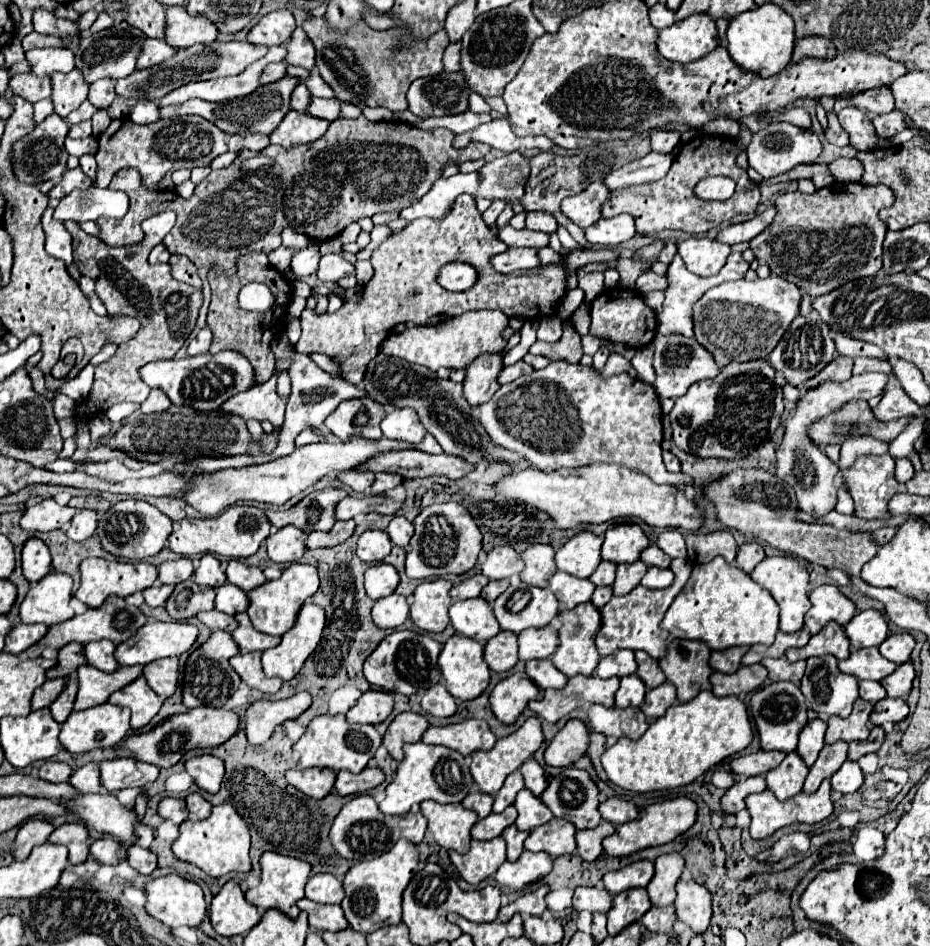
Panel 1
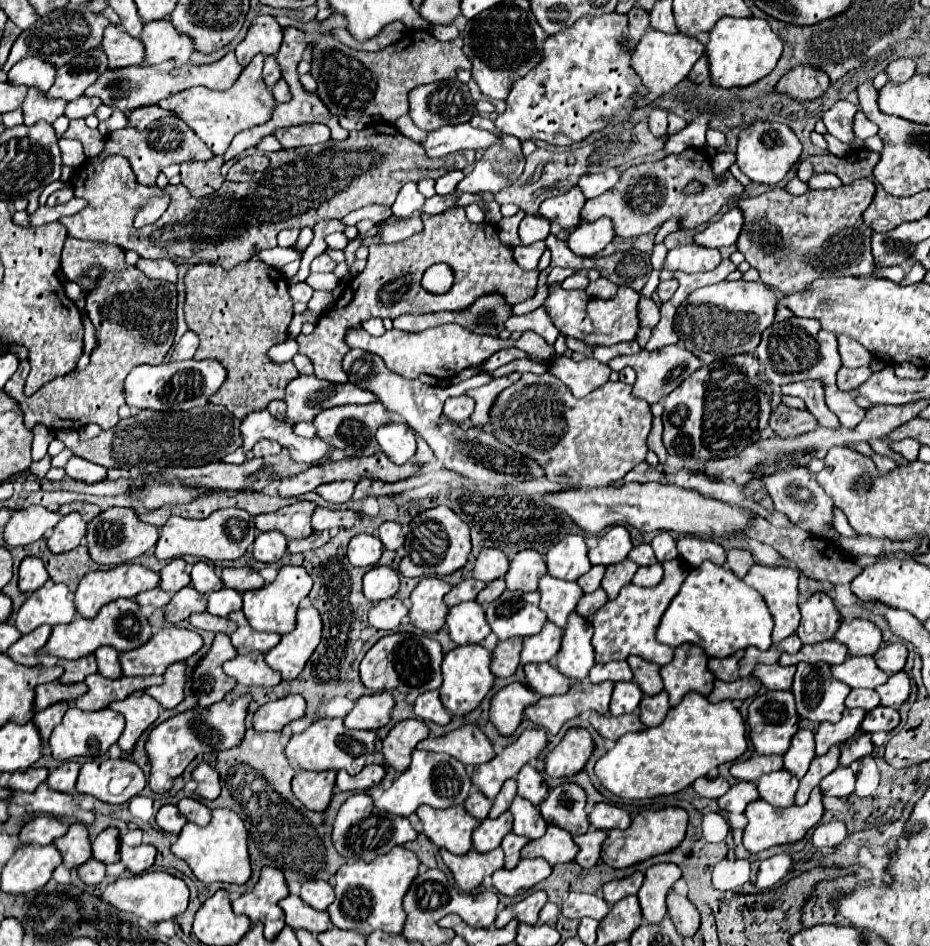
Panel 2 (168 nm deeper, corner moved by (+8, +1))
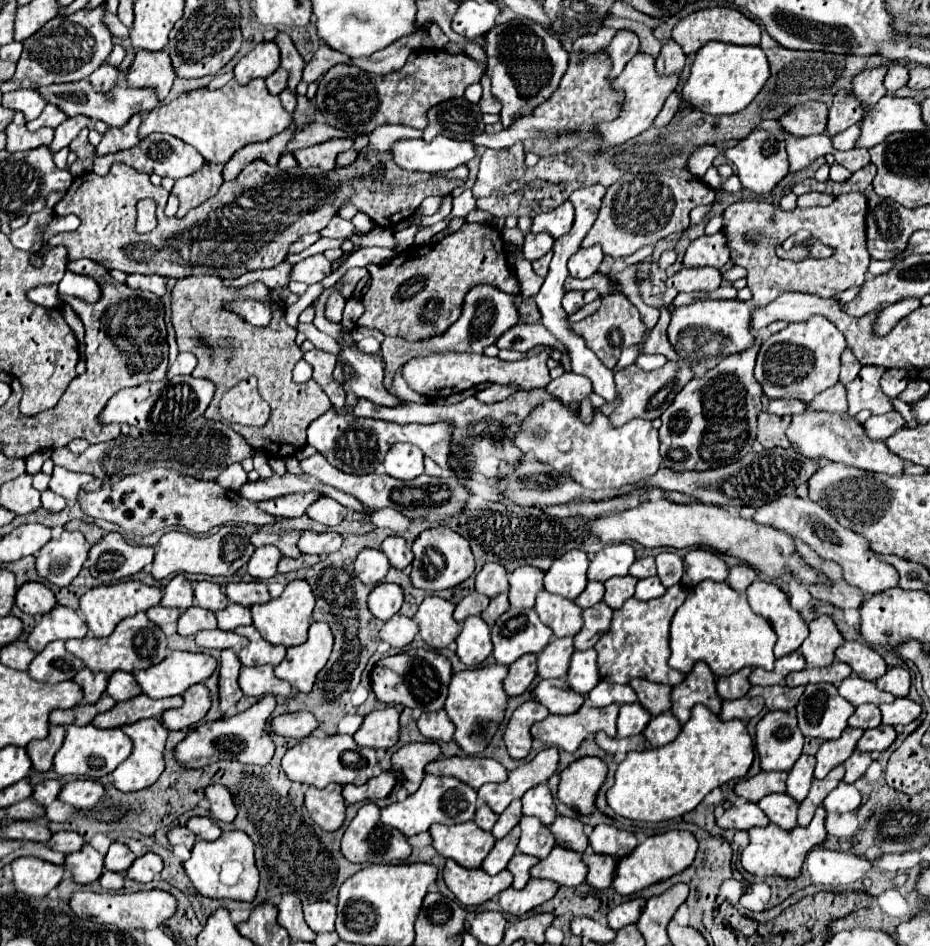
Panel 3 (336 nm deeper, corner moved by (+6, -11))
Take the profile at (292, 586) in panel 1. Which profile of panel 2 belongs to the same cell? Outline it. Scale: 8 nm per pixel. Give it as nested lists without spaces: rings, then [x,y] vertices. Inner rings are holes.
[[[284,565],[278,571],[278,577],[264,585],[262,589],[252,589],[244,593],[244,615],[254,631],[270,631],[270,633],[290,633],[296,627],[296,609],[302,597],[306,597],[312,589],[312,579],[304,567],[294,567],[294,565]]]

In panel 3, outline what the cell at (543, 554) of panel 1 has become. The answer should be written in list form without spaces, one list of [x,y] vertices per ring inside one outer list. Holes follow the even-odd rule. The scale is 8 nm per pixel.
[[[530,565],[518,567],[514,573],[510,573],[510,591],[508,591],[510,605],[520,609],[534,607],[534,599],[538,591],[544,589],[542,579],[544,579],[544,573]]]

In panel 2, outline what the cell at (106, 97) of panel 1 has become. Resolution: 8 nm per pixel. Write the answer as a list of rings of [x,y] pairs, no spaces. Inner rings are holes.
[[[80,95],[78,99],[70,101],[68,107],[66,107],[66,117],[70,119],[80,119],[80,117],[88,117],[96,111],[96,107],[100,105],[102,101],[98,97],[88,97],[88,95]]]

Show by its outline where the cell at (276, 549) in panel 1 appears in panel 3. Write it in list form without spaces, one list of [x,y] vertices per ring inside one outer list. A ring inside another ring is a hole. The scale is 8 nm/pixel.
[[[272,545],[268,547],[258,547],[252,555],[252,559],[246,565],[246,573],[252,575],[254,579],[270,579],[276,575],[276,567],[280,561],[280,551]]]

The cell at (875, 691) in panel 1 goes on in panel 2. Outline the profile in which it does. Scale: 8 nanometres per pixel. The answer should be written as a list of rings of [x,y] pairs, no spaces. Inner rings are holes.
[[[852,689],[850,695],[846,697],[846,707],[848,709],[862,707],[862,709],[870,711],[876,705],[880,705],[880,699],[878,699],[878,693],[874,689]]]

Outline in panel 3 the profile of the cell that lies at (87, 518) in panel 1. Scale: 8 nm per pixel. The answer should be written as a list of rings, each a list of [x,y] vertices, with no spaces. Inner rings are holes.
[[[64,531],[36,553],[36,573],[44,583],[68,587],[88,559],[90,543],[78,531]]]

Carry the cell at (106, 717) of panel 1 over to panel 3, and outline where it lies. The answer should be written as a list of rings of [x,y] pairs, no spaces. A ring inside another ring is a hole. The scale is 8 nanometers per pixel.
[[[66,727],[66,739],[54,757],[54,771],[58,775],[82,775],[88,779],[102,779],[112,773],[132,753],[132,739],[122,729],[98,729],[88,727]]]

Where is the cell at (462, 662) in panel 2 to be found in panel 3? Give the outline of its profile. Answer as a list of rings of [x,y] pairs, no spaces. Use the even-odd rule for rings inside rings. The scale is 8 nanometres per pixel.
[[[488,665],[488,667],[480,667],[480,669],[460,671],[450,681],[450,691],[448,691],[444,709],[450,717],[450,721],[456,725],[454,741],[460,745],[460,749],[468,757],[480,755],[488,747],[494,733],[500,729],[500,723],[502,723],[504,711],[506,711],[506,703],[508,703],[508,695],[502,689],[502,681],[506,679],[506,675],[508,675],[508,667]]]

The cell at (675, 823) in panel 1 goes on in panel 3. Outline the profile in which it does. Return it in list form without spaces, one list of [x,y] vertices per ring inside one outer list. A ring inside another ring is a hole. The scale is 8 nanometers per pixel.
[[[666,831],[662,835],[648,837],[630,855],[626,855],[624,859],[618,859],[612,887],[620,895],[634,895],[654,883],[666,881],[666,879],[682,873],[684,869],[688,869],[688,865],[692,865],[694,857],[696,857],[696,849],[698,849],[698,841],[694,839],[694,835],[690,831]]]

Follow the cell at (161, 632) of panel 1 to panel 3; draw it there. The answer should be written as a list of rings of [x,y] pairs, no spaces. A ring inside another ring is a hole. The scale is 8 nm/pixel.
[[[174,651],[148,671],[136,671],[134,677],[152,699],[164,699],[184,695],[184,691],[196,683],[204,683],[216,669],[216,659],[206,653]]]

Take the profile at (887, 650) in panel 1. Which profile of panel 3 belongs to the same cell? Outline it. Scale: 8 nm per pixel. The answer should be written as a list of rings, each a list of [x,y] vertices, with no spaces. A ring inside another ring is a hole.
[[[890,667],[884,677],[876,681],[876,687],[880,691],[888,691],[894,697],[908,697],[910,691],[910,673],[902,667]]]

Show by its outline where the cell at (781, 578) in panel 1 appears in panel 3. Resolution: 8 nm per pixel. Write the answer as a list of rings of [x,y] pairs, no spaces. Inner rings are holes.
[[[762,579],[752,581],[750,587],[746,589],[746,599],[752,611],[764,617],[778,635],[774,647],[776,657],[784,657],[796,651],[808,637],[808,625],[804,623],[800,613],[792,609],[788,595],[780,591],[780,587],[774,585],[772,581],[762,581]]]

